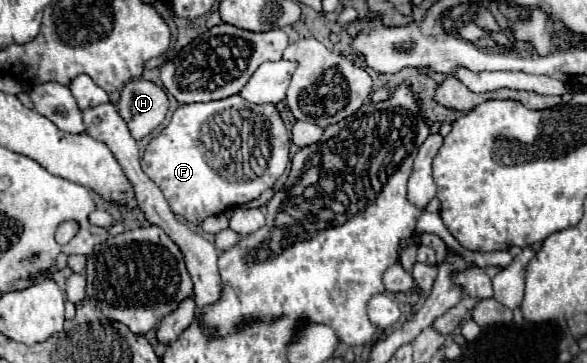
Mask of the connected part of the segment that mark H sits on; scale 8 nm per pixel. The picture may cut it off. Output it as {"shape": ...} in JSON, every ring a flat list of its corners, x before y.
{"shape":[[133,79,129,81,119,97,117,111,125,119,129,133,135,141,141,141,153,129,157,129,169,109,169,97,163,87,145,81]]}

